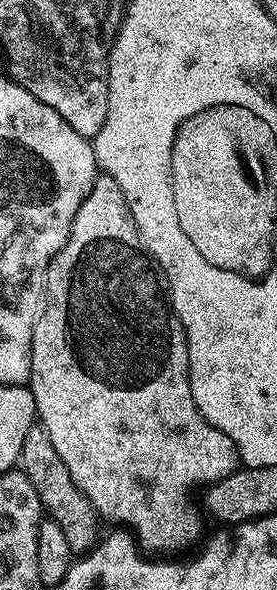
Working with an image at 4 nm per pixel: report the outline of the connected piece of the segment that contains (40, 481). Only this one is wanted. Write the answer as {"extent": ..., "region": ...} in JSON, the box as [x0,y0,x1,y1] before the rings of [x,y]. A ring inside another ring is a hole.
{"extent":[18,425,101,552],"region":[[[33,425],[30,433],[26,433],[26,441],[22,441],[18,467],[24,472],[30,485],[34,485],[40,498],[41,508],[46,512],[47,518],[56,522],[58,529],[62,529],[66,542],[72,546],[73,552],[91,551],[101,534],[101,520],[90,505],[90,501],[82,493],[82,489],[78,489],[78,485],[74,483],[74,477],[70,477],[70,469],[66,469],[62,457],[58,457],[54,445],[50,445],[50,437],[44,432],[43,426]]]}

